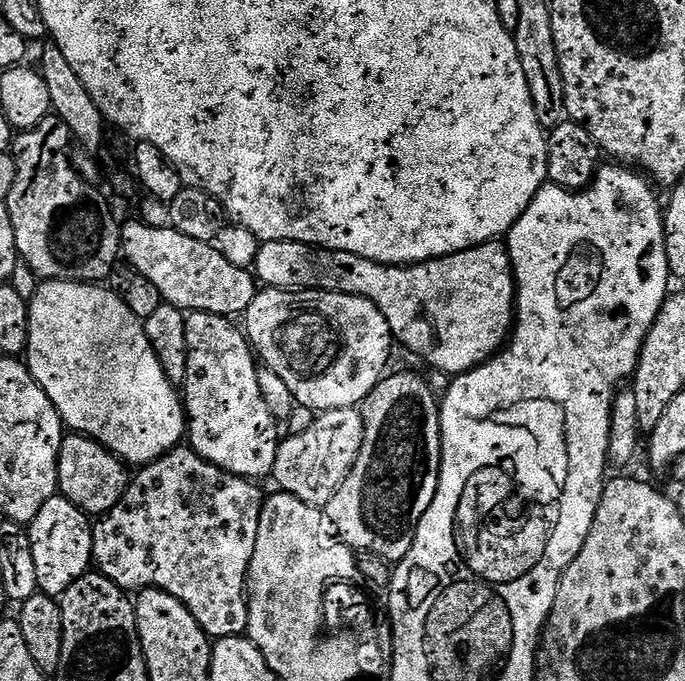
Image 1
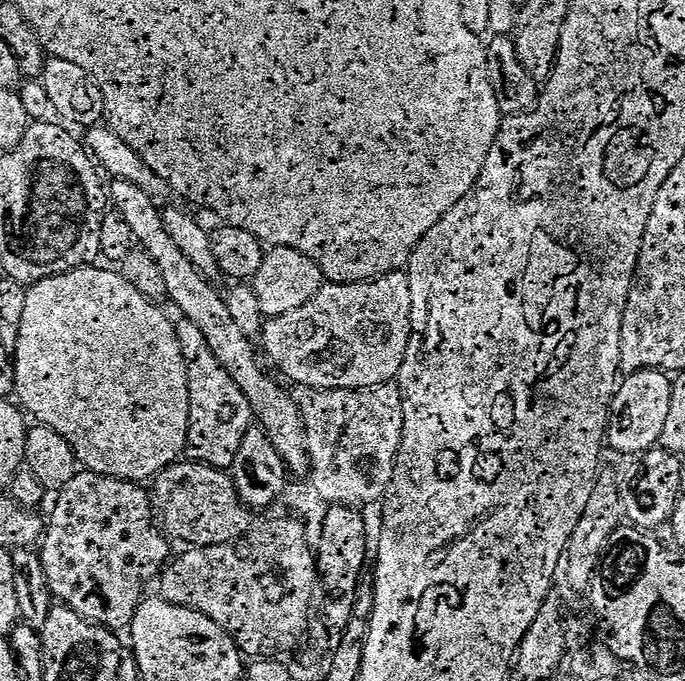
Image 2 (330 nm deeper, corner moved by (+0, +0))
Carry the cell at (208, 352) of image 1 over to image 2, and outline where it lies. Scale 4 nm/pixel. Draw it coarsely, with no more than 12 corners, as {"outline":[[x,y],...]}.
{"outline":[[176,337],[190,398],[187,459],[231,469],[254,424],[206,337]]}

